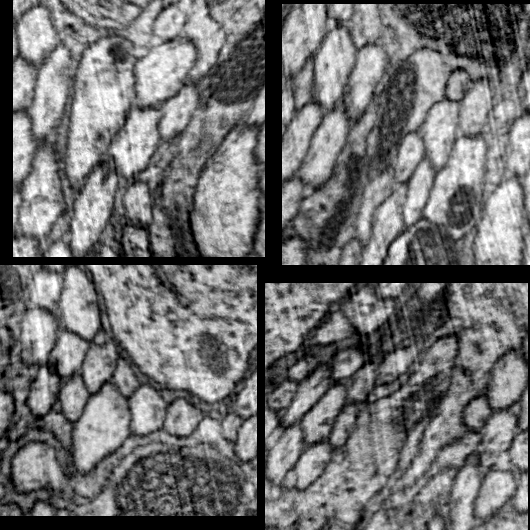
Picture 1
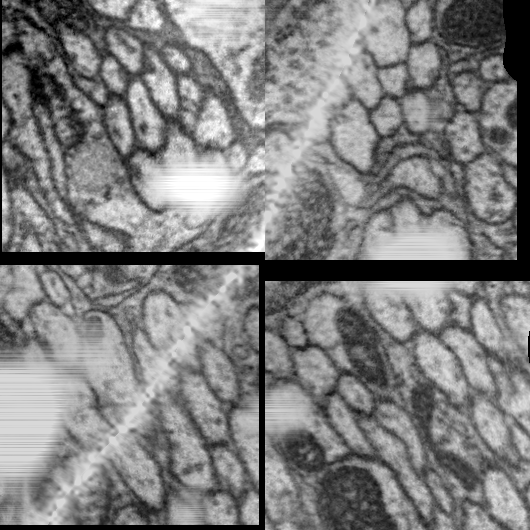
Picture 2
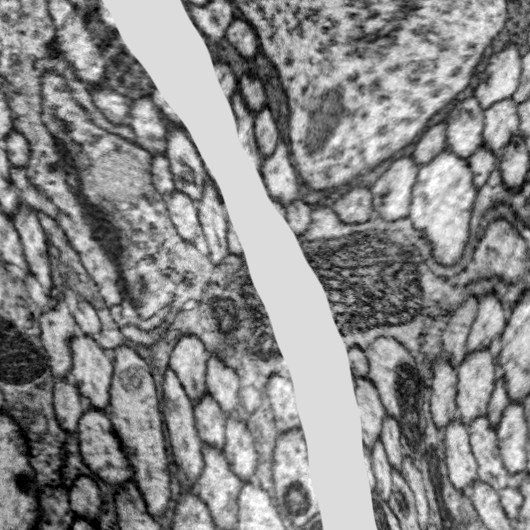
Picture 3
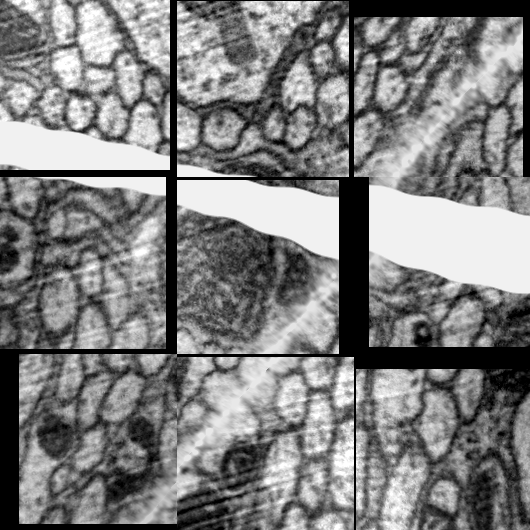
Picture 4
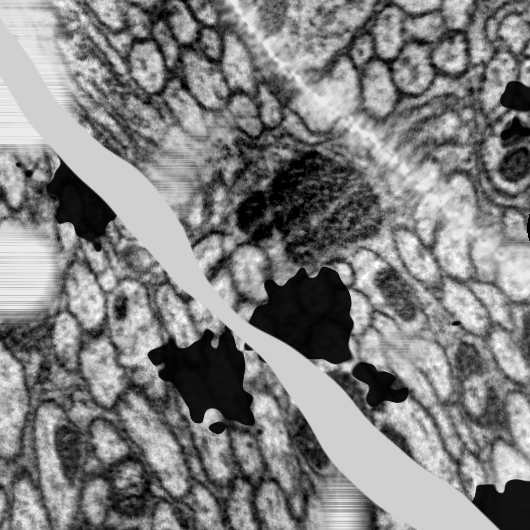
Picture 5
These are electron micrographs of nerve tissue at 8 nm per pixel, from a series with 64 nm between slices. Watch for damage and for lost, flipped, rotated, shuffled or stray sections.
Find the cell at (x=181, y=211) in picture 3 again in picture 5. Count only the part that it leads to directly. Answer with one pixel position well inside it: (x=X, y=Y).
(x=189, y=113)

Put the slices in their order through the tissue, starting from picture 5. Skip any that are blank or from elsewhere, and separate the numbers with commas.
5, 4, 2, 1, 3

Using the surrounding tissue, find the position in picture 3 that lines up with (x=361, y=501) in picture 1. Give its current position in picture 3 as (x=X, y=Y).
(x=124, y=242)

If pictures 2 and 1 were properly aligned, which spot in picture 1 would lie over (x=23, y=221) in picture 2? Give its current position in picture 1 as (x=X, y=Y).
(x=443, y=489)

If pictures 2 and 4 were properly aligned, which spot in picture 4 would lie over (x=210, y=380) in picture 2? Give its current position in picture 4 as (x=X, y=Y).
(x=302, y=416)

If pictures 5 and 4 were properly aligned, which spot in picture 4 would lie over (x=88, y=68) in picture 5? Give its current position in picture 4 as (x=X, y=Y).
(x=454, y=76)

